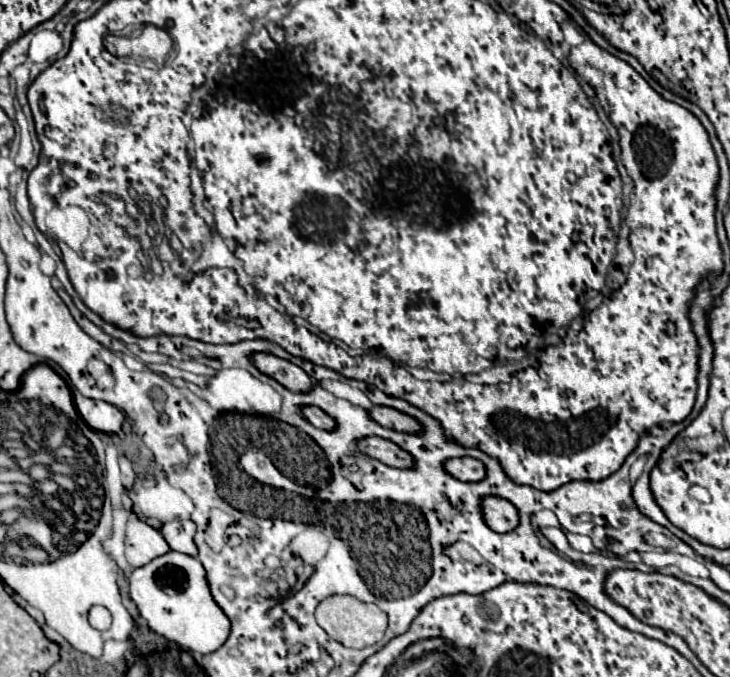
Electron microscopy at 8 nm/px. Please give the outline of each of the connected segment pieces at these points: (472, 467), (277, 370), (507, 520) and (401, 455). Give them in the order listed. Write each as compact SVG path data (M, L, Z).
M472 457L450 459L450 461L446 461L444 467L450 475L454 475L460 481L482 481L486 477L484 463L478 459L472 459Z
M266 353L254 355L254 365L262 373L276 379L280 385L284 385L286 389L290 389L294 393L308 393L314 387L312 379L308 377L308 373L304 369L300 369L298 365L294 365L290 361L284 361L280 357L266 355Z
M486 497L482 501L482 511L484 511L486 525L490 529L494 529L496 533L514 531L518 527L518 523L520 523L518 509L510 501L506 501L506 499Z
M366 437L366 439L358 441L358 447L366 455L370 455L372 459L378 459L390 467L398 467L398 469L412 469L414 467L414 457L388 439Z

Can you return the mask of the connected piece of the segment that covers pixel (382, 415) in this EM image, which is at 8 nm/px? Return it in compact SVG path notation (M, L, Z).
M374 407L370 411L370 415L382 427L390 427L394 431L408 433L408 435L422 433L422 425L418 423L418 419L414 419L414 417L410 417L410 415L402 413L402 411L396 411L396 409L390 409L390 407Z

